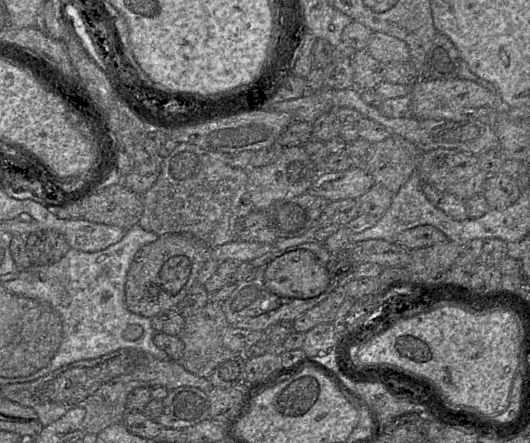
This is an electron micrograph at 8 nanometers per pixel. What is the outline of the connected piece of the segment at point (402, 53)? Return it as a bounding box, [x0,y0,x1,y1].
[367,32,410,65]

